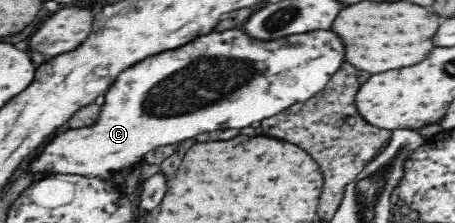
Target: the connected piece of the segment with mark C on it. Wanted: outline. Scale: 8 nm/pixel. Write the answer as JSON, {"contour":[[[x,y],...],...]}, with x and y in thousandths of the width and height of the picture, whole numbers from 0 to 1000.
{"contour":[[[534,117],[488,143],[466,139],[266,318],[220,471],[218,534],[196,570],[147,578],[123,605],[55,771],[81,803],[125,780],[196,789],[255,834],[248,812],[253,776],[310,740],[319,691],[343,659],[385,650],[473,578],[547,570],[560,543],[609,516],[629,480],[686,444],[714,399],[723,345],[754,274],[758,220],[732,139],[684,139],[591,184],[549,166]]]}

